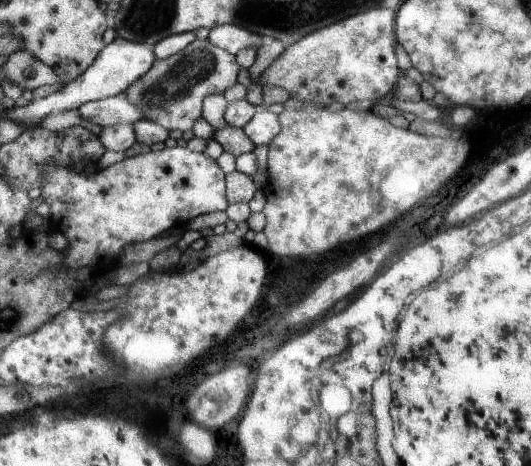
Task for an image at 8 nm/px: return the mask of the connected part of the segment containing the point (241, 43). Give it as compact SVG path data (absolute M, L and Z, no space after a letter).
M224 23L209 30L208 42L235 55L241 48L258 48L266 40L258 33L232 23Z

